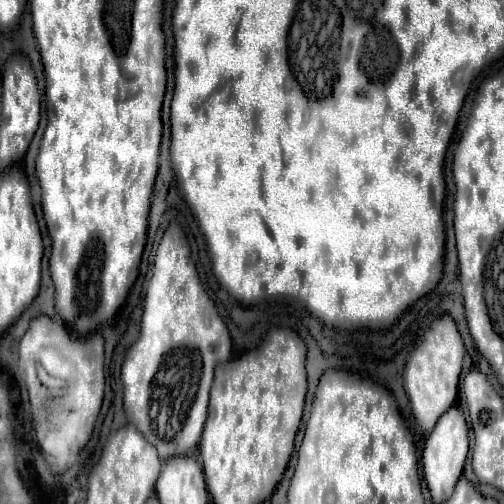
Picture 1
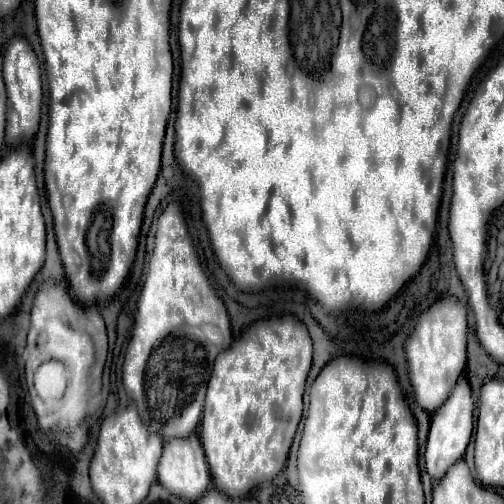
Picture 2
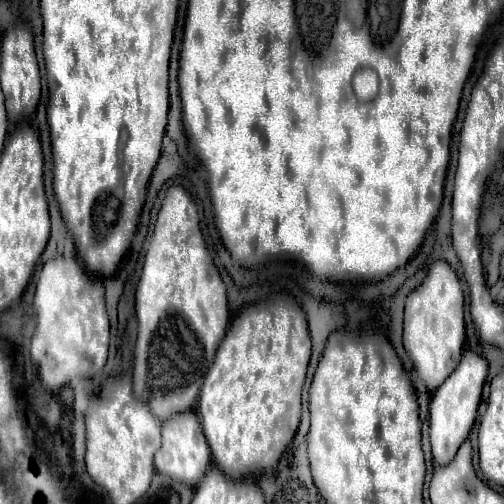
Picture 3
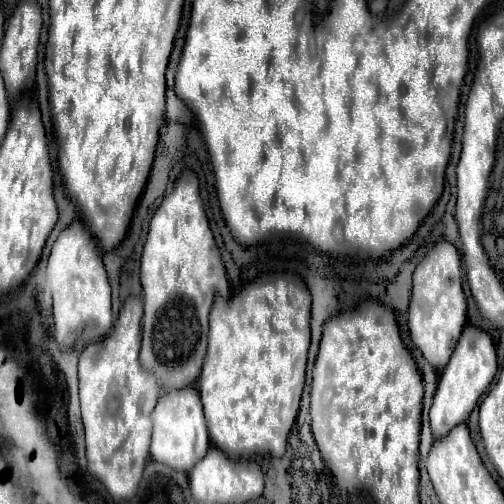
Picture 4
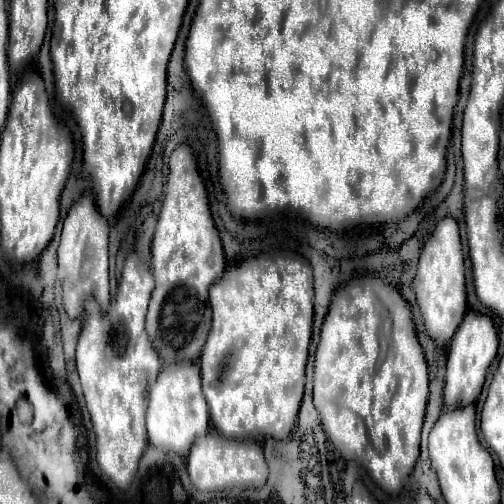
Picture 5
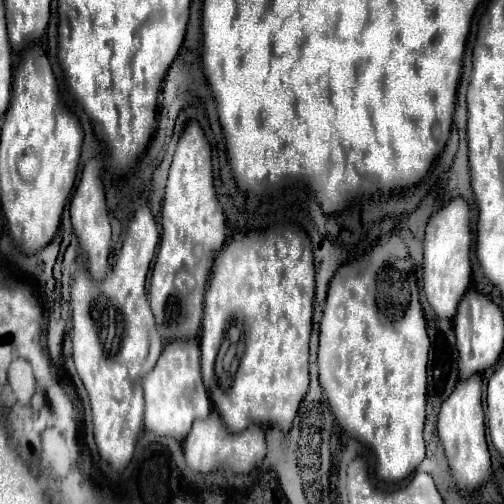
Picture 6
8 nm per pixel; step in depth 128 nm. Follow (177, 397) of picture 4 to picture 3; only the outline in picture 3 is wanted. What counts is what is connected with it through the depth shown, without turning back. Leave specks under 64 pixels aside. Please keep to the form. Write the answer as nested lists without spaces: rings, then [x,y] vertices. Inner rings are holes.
[[[180,412],[180,416],[172,416],[172,420],[164,420],[162,428],[162,446],[154,456],[154,466],[160,474],[170,476],[172,480],[186,482],[190,486],[196,486],[210,466],[210,452],[208,442],[204,440],[204,430],[200,424],[198,414],[192,412]]]

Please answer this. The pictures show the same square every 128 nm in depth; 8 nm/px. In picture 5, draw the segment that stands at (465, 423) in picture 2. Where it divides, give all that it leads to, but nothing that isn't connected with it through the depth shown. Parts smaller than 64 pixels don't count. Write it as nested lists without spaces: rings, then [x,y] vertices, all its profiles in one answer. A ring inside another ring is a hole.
[[[468,310],[456,336],[452,336],[450,354],[448,354],[448,370],[446,370],[446,386],[444,386],[444,408],[460,408],[474,402],[482,390],[486,380],[486,372],[498,354],[498,330],[494,320],[486,314]]]

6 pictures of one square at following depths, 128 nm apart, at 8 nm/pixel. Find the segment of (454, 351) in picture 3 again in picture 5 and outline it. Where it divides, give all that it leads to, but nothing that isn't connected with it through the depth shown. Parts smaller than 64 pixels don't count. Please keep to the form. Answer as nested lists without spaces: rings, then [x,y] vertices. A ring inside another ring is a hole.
[[[444,216],[430,240],[424,244],[418,272],[414,278],[416,288],[416,300],[424,316],[426,332],[432,340],[438,344],[448,344],[454,336],[458,324],[462,322],[462,316],[466,312],[466,280],[464,280],[464,252],[462,252],[462,240],[460,240],[460,228],[454,216]]]

